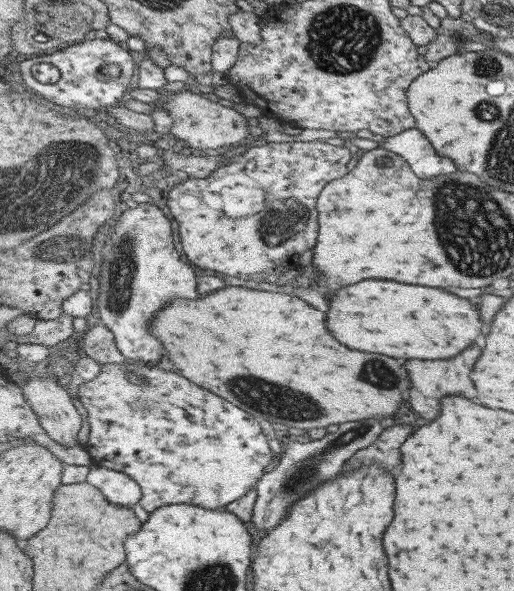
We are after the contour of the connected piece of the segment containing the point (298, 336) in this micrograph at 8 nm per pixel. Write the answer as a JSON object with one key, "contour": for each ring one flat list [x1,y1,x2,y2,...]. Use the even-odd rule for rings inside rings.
{"contour":[[228,286,222,290,216,290,212,294,208,294,206,298,198,298,198,300,186,300,186,298,178,298,176,302,170,302,164,310,160,310,156,314,156,318,149,324,151,333,162,340,165,352,168,352,168,358,176,364,176,368,190,378,192,382,198,382,198,386,206,386,206,390,214,390,214,394,222,394,222,398,226,398,228,402,234,402,236,406,242,406,242,410,250,410,250,414,254,414,260,420,270,420,274,425,286,424,286,426,296,426,296,432,304,433,304,430,298,428,326,428,332,424,344,424,344,422,354,422,354,420,366,420,366,418,386,418,390,414,396,412,396,408,400,406,400,402,404,400,404,392,402,392,402,380,406,378,406,386,404,390,408,392,410,386,410,378,408,378,408,370,402,368,402,364,396,358,388,358,382,354,368,354,368,352,360,352,360,350,350,350,348,346,340,344,326,328,326,314,316,310,314,306,310,306,308,302,288,296,288,294,276,294,276,292,264,292,264,290,250,290,244,286],[364,360,374,362,370,364,370,380,364,382]]}

